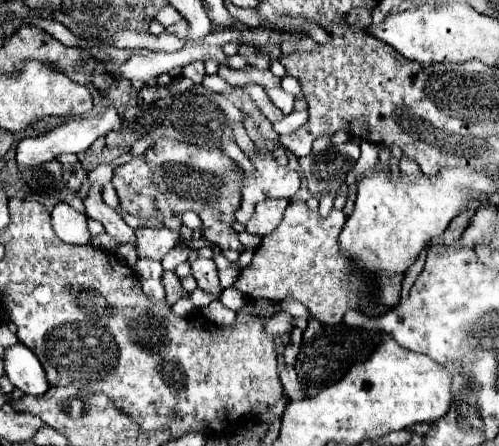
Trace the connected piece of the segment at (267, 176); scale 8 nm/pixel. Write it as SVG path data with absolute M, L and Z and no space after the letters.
M256 147L254 157L248 155L254 165L254 175L242 171L242 203L234 213L238 223L246 223L258 201L266 199L292 199L300 189L300 175L294 169L278 165L278 161L266 149Z

